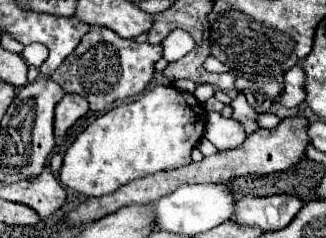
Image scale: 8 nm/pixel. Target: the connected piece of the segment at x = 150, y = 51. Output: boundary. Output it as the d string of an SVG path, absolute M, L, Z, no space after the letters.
M92 26L76 46L76 50L60 64L60 68L52 74L64 92L76 92L90 102L90 110L102 112L110 108L116 100L124 100L140 94L154 76L154 64L162 58L162 44L136 42L120 38L116 32L108 28Z

